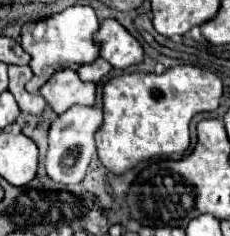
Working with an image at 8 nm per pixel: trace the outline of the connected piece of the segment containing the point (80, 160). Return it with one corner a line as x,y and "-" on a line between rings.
72,106
70,110
66,110
62,116
58,116
52,126
50,126
50,134
48,134
48,156
46,156
46,172
50,178
54,178
56,182
62,184
78,184
84,174
86,168
92,160
92,156
96,154
96,140
94,134
96,130
102,126
104,122
104,112
96,106

